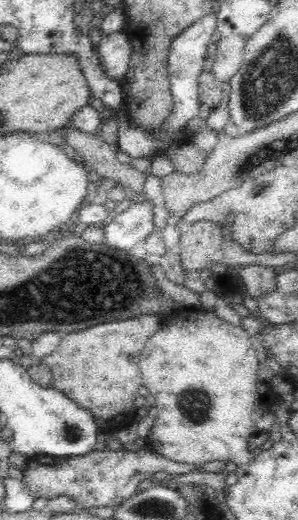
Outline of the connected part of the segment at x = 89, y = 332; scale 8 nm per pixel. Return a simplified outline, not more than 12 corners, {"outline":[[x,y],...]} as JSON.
{"outline":[[164,317],[63,335],[37,364],[97,427],[136,410]]}

